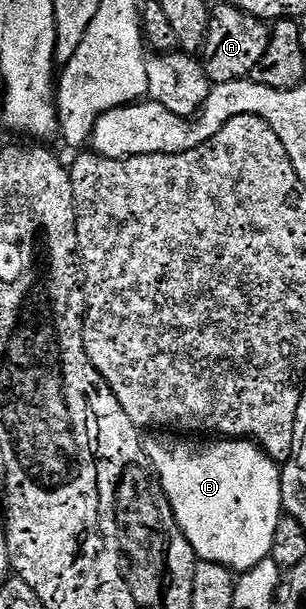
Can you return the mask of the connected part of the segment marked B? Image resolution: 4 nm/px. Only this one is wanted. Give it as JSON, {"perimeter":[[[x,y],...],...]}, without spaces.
{"perimeter":[[[191,439],[179,440],[183,441],[146,442],[145,452],[150,468],[153,470],[158,484],[161,486],[162,496],[165,498],[166,504],[175,518],[175,522],[179,524],[179,530],[186,535],[187,542],[193,547],[196,558],[224,565],[225,568],[232,571],[246,571],[257,567],[262,561],[268,560],[271,556],[271,548],[273,547],[273,535],[277,535],[277,523],[279,522],[279,518],[284,516],[285,513],[283,507],[283,479],[280,466],[272,461],[258,445],[242,439],[215,439],[212,440],[215,441],[212,445],[194,445],[191,442],[194,440]]]}

